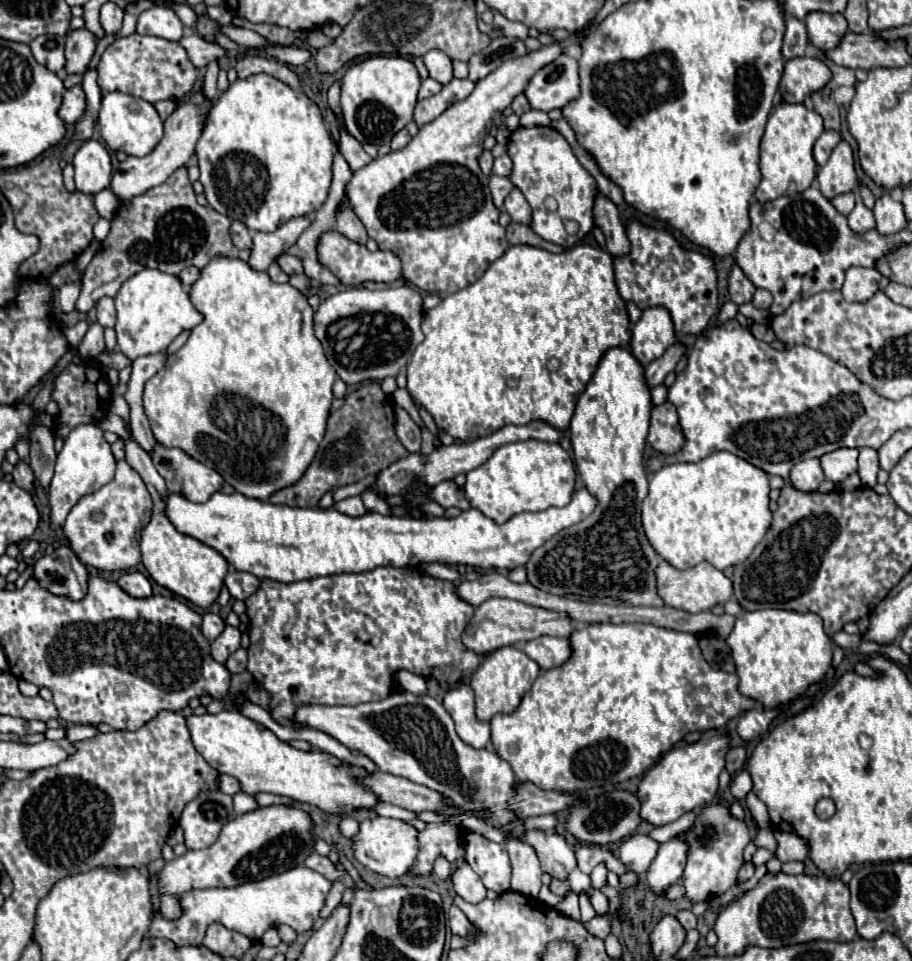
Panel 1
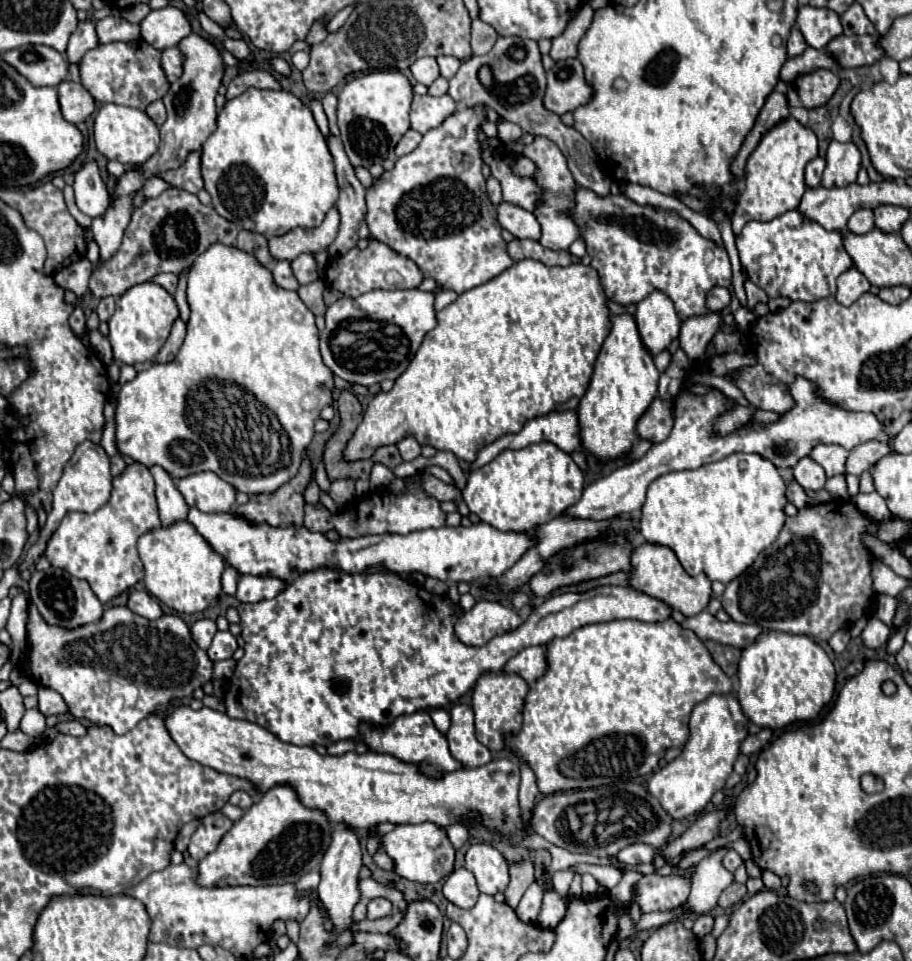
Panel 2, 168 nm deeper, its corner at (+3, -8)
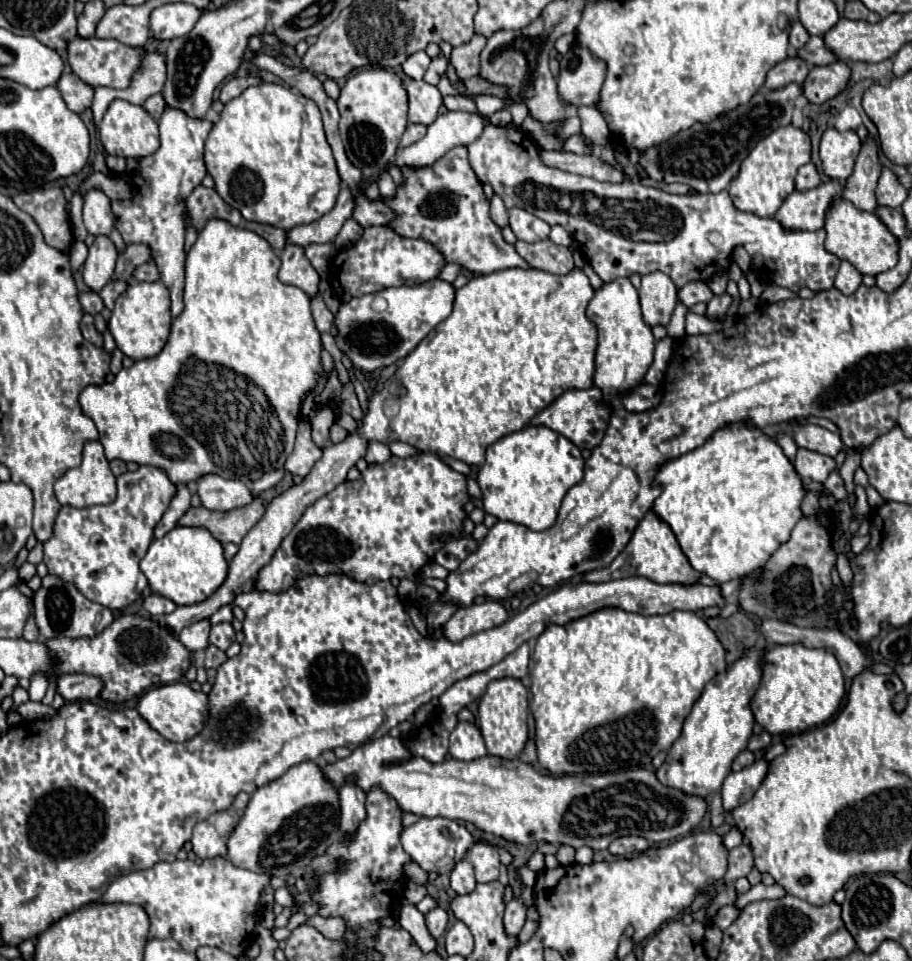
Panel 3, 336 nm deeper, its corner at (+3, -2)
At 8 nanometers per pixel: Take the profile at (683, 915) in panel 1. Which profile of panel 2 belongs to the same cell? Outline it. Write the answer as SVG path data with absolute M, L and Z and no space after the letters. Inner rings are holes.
M700 915L700 917L694 921L692 931L694 931L694 935L696 935L698 939L702 939L704 935L708 935L708 933L712 931L712 927L714 927L714 917L712 917L712 915Z

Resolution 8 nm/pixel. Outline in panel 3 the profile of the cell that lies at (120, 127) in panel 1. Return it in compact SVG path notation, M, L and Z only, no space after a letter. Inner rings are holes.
M112 101L100 123L100 141L108 155L118 157L146 157L158 149L158 123L140 107L126 101Z

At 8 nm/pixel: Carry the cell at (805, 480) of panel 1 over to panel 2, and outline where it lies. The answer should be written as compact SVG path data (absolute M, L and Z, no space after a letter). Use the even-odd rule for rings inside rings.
M810 457L806 459L800 459L796 465L794 465L794 479L806 489L806 491L820 491L824 489L824 483L826 483L826 473L824 469L814 463Z

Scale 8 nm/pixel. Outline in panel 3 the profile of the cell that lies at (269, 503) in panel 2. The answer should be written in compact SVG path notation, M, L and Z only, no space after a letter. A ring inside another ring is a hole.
M254 497L252 503L230 509L230 511L210 511L206 507L190 507L190 513L178 521L178 525L188 527L206 527L220 543L240 543L246 533L262 519L266 511L266 501L262 497Z

